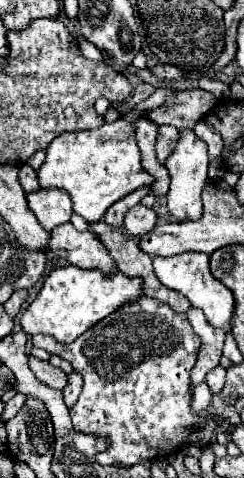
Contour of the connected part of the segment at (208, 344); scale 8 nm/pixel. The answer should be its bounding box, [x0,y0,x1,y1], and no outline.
[187,308,225,386]

